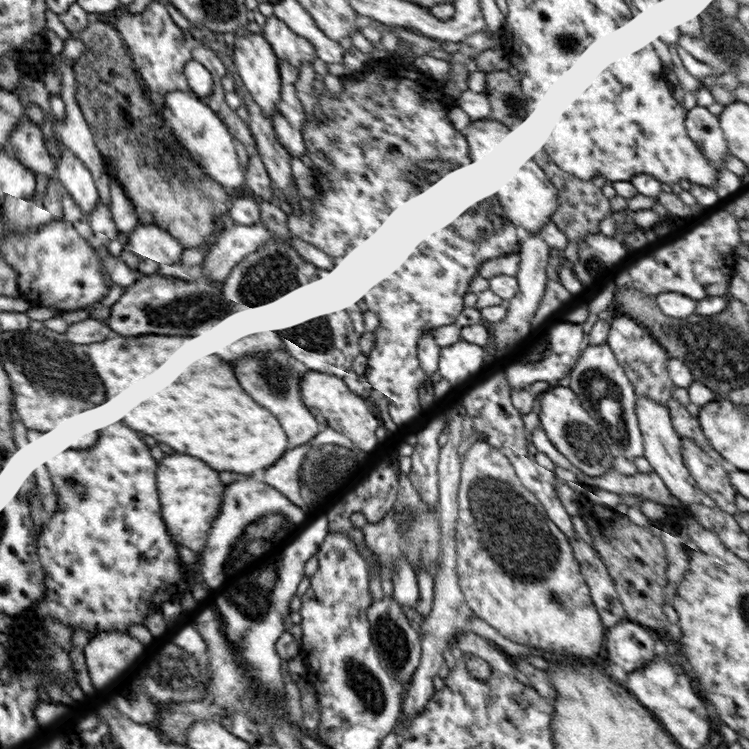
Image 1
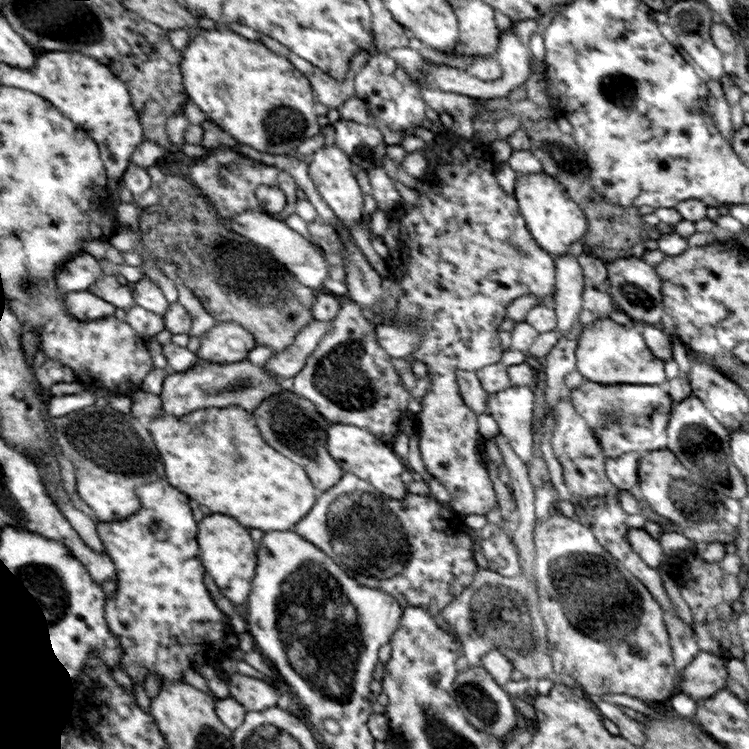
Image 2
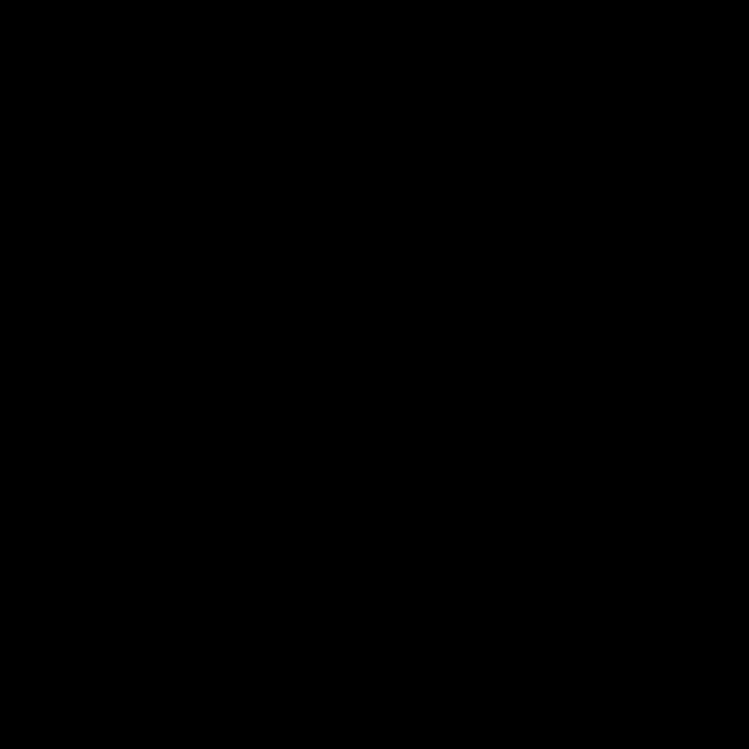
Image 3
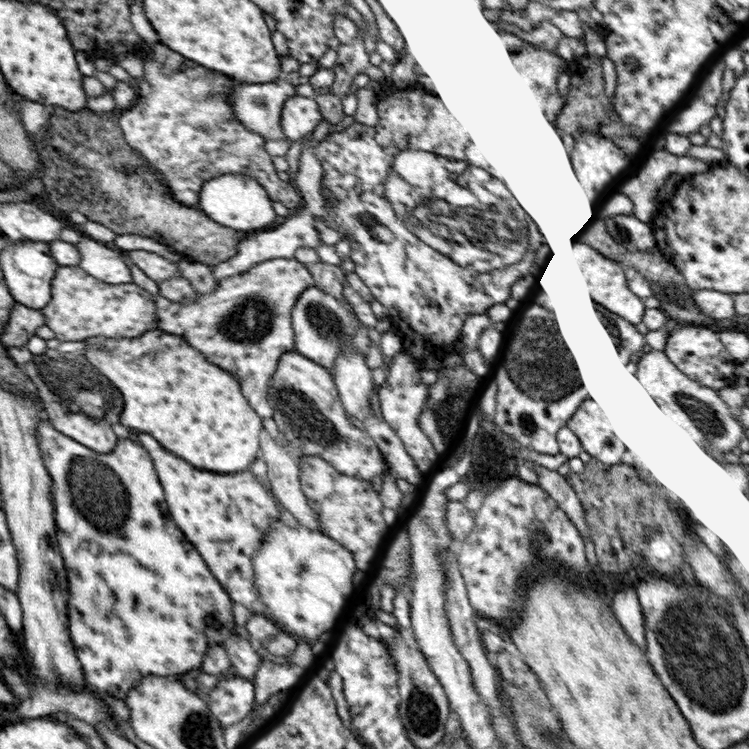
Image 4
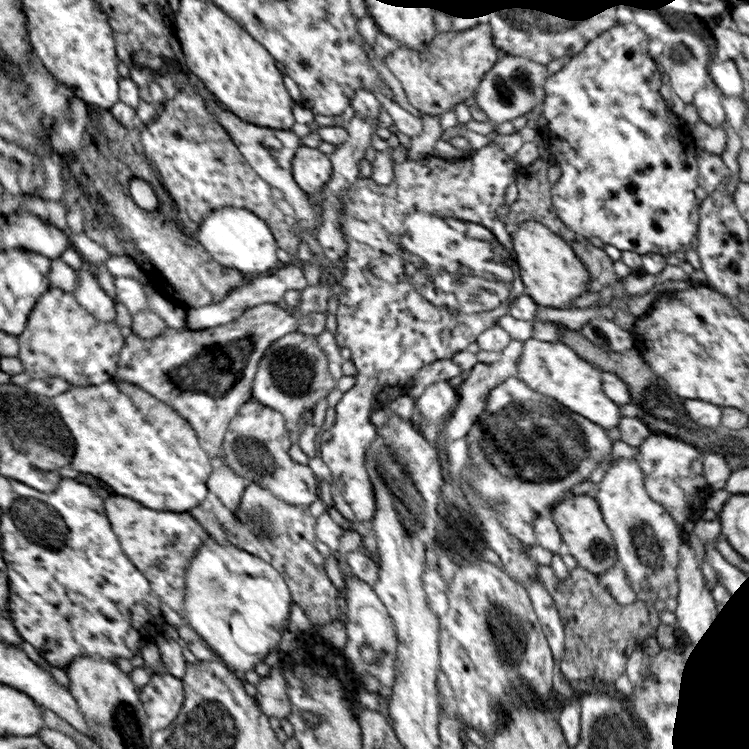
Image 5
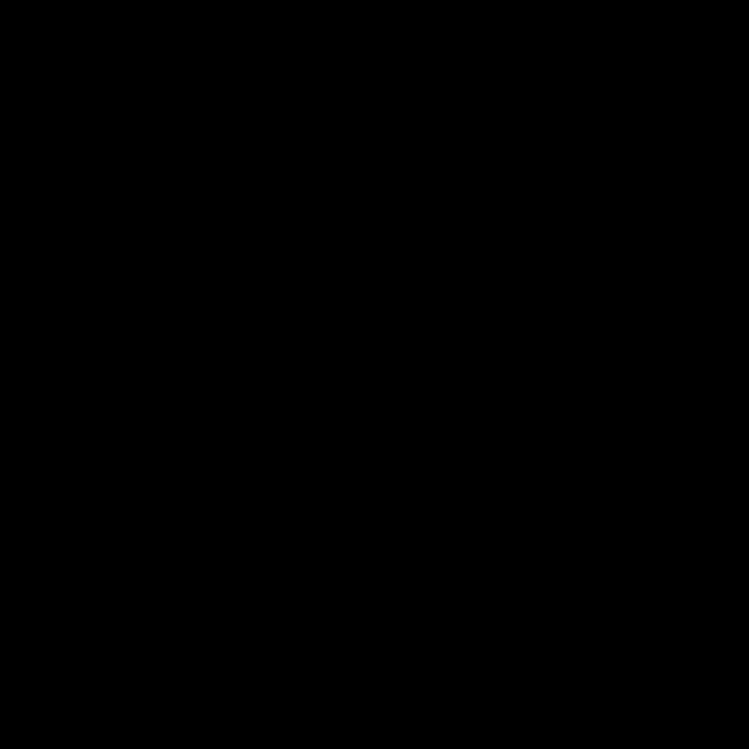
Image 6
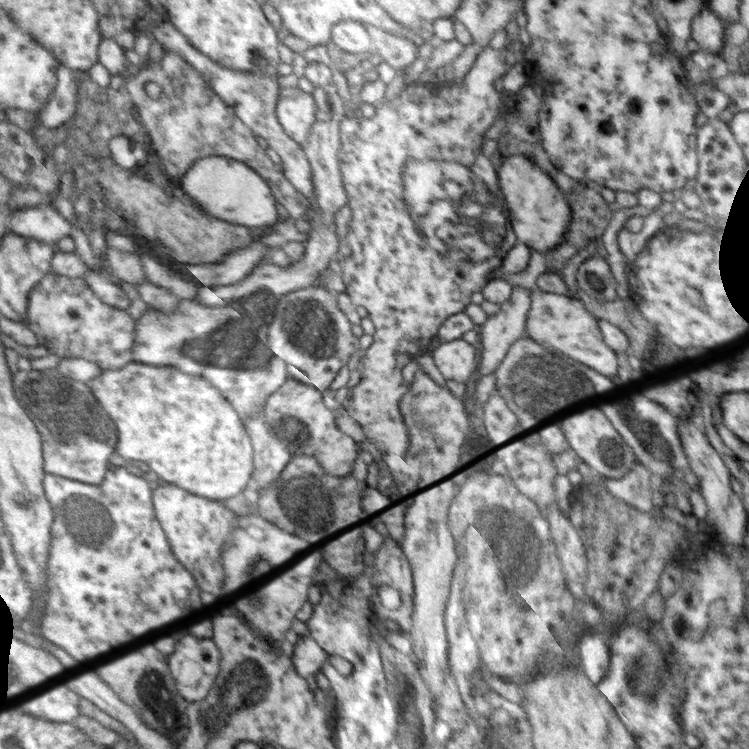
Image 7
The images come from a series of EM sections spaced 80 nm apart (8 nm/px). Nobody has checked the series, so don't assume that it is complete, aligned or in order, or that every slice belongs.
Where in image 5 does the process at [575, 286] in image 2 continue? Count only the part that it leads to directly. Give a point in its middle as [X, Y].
[484, 378]

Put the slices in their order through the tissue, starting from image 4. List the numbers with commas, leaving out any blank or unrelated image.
4, 5, 7, 1, 2

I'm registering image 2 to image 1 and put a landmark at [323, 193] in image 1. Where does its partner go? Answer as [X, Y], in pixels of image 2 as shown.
[394, 279]

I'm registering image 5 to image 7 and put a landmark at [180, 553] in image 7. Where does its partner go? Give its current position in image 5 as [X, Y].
[133, 557]

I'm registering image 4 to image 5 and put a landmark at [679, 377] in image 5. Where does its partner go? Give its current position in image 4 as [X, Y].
[694, 268]

